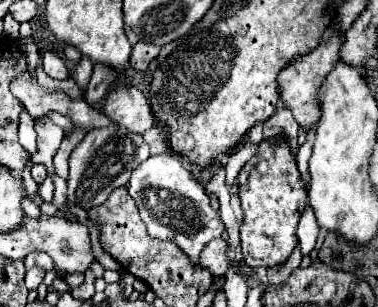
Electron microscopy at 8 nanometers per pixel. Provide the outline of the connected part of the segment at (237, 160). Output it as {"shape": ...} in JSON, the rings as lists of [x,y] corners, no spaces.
{"shape":[[[245,144],[239,152],[232,155],[226,166],[226,178],[225,182],[227,185],[234,185],[236,182],[236,178],[241,170],[241,168],[245,165],[245,163],[257,153],[258,144]]]}

